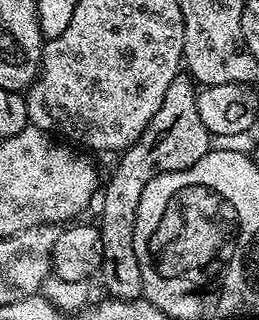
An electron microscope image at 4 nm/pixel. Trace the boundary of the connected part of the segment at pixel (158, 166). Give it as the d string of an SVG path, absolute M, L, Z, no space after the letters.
M177 77L170 85L170 89L166 89L166 97L162 97L162 105L158 109L158 113L154 113L154 117L150 121L150 125L146 125L146 129L138 137L138 141L133 143L127 151L119 156L120 164L112 171L112 176L106 179L102 187L102 199L104 195L104 204L100 207L100 220L98 226L100 229L100 236L102 237L102 265L100 266L98 275L99 278L104 278L104 287L109 296L114 299L139 299L143 296L142 289L142 269L138 269L138 253L134 253L134 225L138 217L138 201L142 201L142 189L146 189L146 185L150 185L150 181L154 181L154 177L165 175L166 173L174 173L182 169L190 169L190 165L194 165L194 161L198 161L212 146L212 136L208 134L206 125L202 125L202 117L198 117L198 101L196 100L198 91L194 86L193 80L188 77Z

